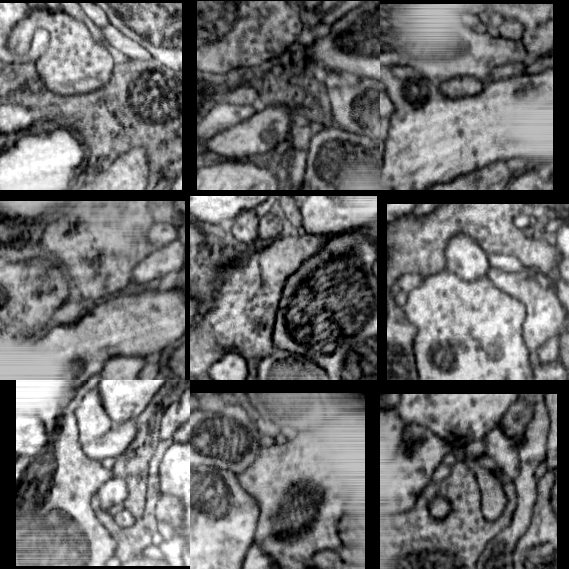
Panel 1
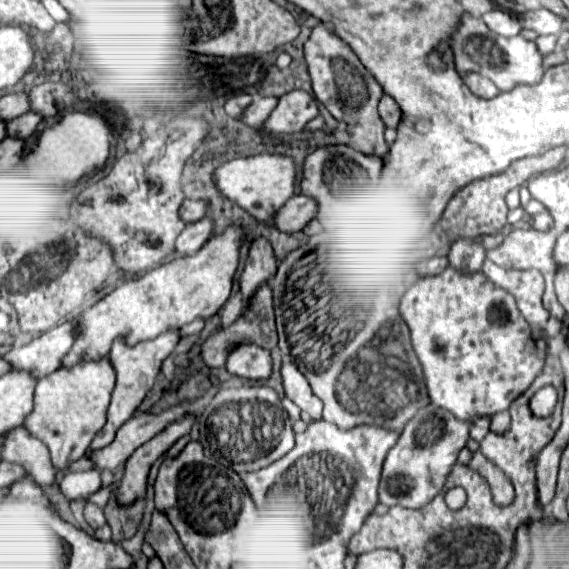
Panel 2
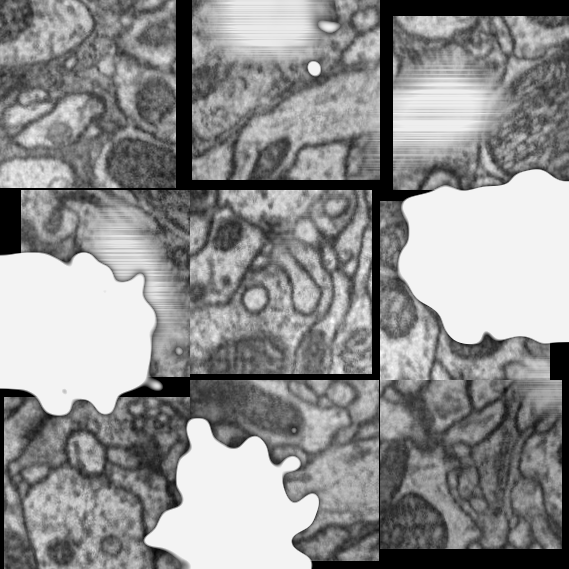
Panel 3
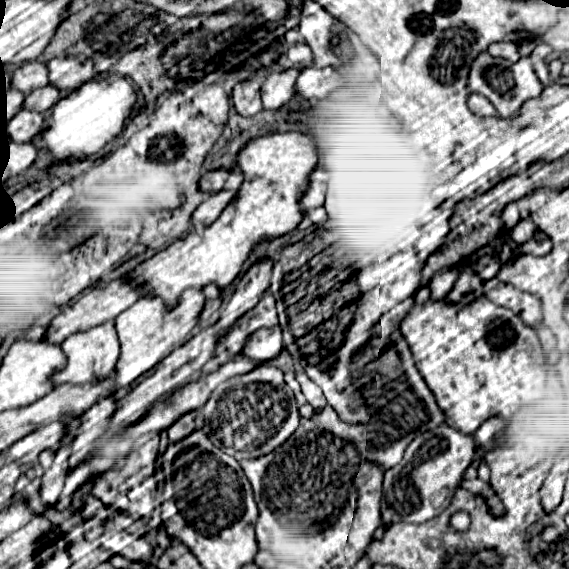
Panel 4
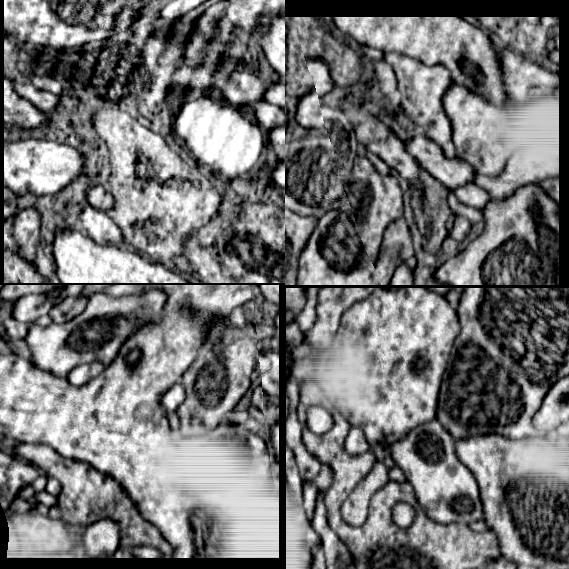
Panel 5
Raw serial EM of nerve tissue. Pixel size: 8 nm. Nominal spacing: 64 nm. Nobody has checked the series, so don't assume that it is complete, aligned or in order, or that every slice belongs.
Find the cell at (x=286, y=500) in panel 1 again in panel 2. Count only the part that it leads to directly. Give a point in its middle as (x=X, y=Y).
(x=311, y=503)

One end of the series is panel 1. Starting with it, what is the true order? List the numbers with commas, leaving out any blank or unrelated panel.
1, 3, 5, 2, 4

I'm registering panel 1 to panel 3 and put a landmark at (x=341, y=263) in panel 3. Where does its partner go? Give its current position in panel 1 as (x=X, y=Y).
(x=527, y=474)

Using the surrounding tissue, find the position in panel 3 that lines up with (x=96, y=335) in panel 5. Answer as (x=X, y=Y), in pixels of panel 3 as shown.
(x=279, y=418)

